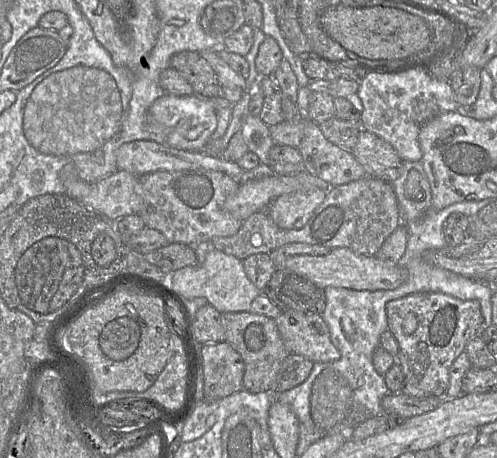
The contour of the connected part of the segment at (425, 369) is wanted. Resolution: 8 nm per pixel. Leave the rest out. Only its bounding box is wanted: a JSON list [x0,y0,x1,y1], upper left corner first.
[386,292,481,398]

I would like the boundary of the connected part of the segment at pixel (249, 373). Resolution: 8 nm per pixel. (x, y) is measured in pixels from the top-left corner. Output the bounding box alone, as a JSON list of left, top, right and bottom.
[222,311,288,393]

